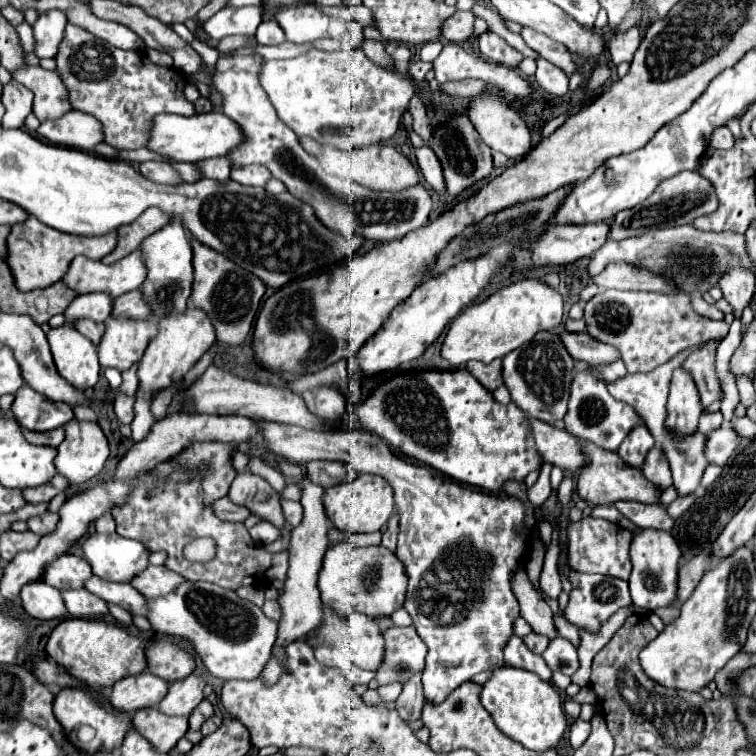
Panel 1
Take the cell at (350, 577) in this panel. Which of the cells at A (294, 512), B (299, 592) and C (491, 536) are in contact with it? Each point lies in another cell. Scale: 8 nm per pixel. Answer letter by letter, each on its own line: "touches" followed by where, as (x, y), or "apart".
A: apart
B: touches (318, 576)
C: touches (405, 574)

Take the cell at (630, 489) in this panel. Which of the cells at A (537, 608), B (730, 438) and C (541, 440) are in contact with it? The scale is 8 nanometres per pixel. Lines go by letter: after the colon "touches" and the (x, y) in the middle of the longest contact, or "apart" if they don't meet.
A: apart
B: apart
C: touches (583, 456)

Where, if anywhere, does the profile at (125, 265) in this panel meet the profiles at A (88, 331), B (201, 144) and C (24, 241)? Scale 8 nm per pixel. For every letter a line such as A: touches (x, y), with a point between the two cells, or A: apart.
A: apart
B: apart
C: touches (75, 257)

